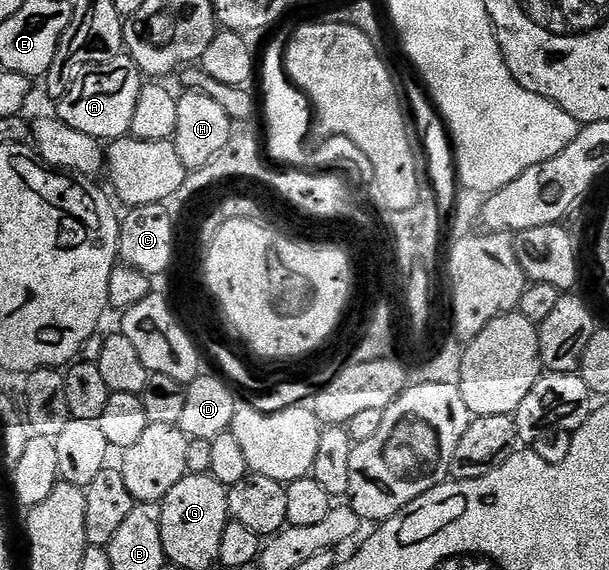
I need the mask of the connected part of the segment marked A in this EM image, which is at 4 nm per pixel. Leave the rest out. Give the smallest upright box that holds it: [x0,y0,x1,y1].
[58,54,142,142]

